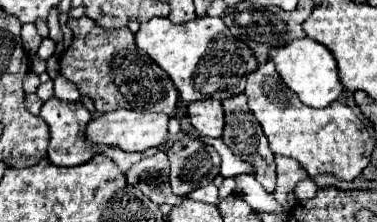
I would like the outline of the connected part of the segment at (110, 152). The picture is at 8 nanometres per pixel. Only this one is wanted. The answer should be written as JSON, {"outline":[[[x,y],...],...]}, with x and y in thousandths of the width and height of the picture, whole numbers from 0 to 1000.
{"outline":[[[135,441],[114,468],[109,486],[109,532],[125,550],[130,595],[135,595],[135,631],[130,631],[130,667],[125,667],[125,712],[130,730],[151,739],[151,748],[215,748],[225,730],[236,730],[247,703],[257,694],[279,694],[284,712],[294,712],[326,775],[342,766],[342,748],[353,748],[358,730],[369,730],[379,712],[379,694],[358,685],[326,685],[310,676],[310,658],[268,658],[268,649],[247,649],[225,622],[225,568],[241,541],[241,505],[215,468],[215,459],[167,459],[156,441]]]}

